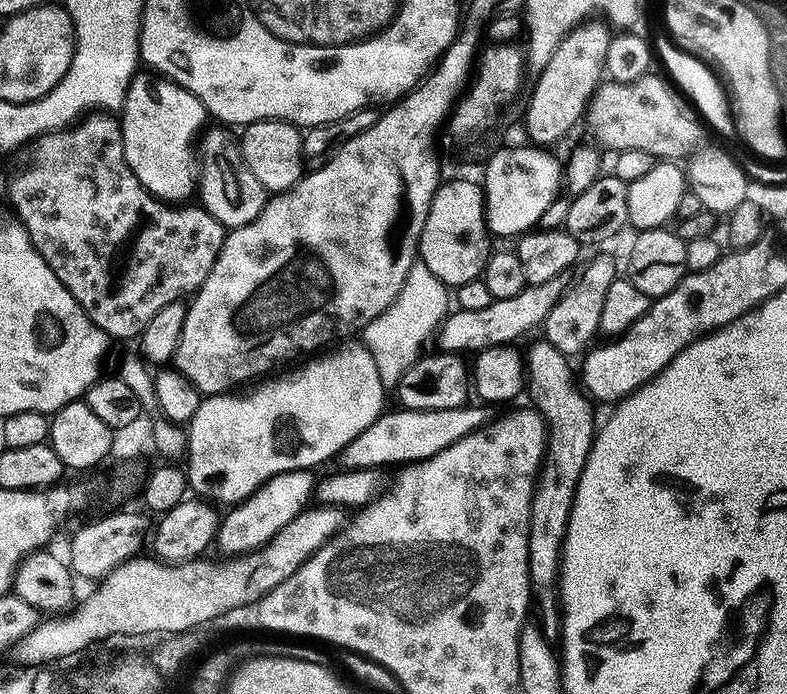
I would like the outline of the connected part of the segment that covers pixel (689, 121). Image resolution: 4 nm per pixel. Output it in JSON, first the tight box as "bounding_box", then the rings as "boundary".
{"bounding_box":[586,74,706,162],"boundary":[[[649,74],[633,84],[600,84],[587,108],[586,125],[592,130],[592,136],[597,140],[595,143],[601,149],[609,148],[612,154],[642,150],[660,162],[680,162],[683,156],[691,157],[701,147],[700,139],[706,133],[706,128],[696,109],[663,75],[660,76]]]}

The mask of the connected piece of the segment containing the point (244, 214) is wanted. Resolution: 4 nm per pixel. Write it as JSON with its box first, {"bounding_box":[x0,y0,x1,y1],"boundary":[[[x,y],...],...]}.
{"bounding_box":[198,130,270,229],"boundary":[[[220,130],[224,132],[207,133],[206,139],[201,141],[199,147],[198,160],[198,198],[200,196],[201,207],[204,207],[216,221],[222,222],[225,229],[241,228],[244,225],[249,225],[250,222],[256,221],[265,210],[268,204],[270,194],[265,186],[251,172],[250,166],[245,164],[241,155],[241,149],[238,147],[237,141],[232,141],[231,131]]]}

